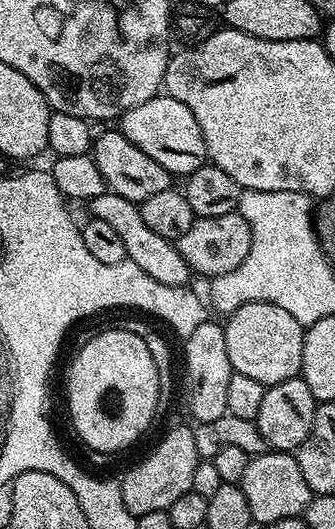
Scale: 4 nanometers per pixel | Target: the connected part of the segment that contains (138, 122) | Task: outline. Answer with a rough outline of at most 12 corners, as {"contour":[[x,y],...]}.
{"contour":[[158,94],[119,117],[119,131],[174,177],[207,162],[183,102]]}

